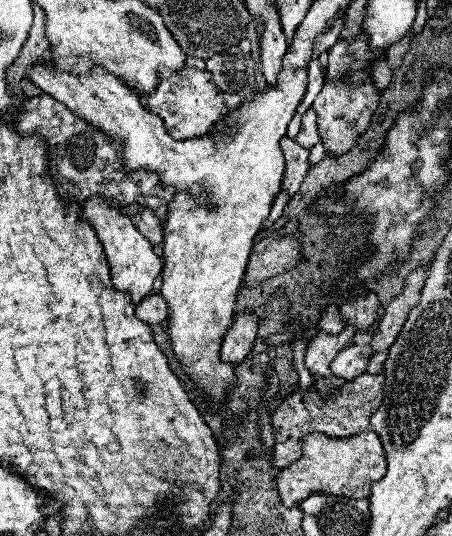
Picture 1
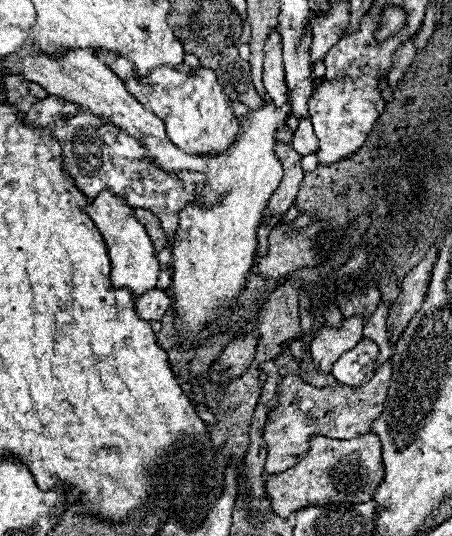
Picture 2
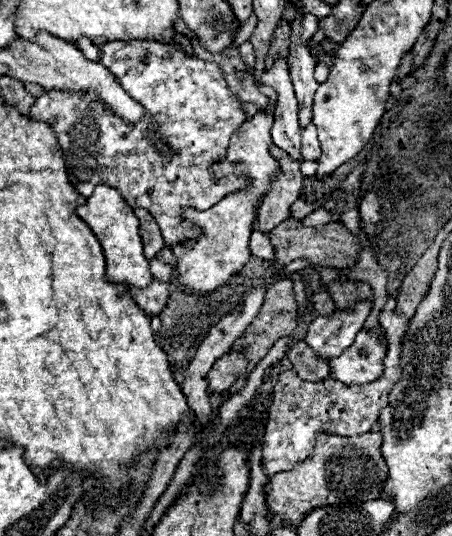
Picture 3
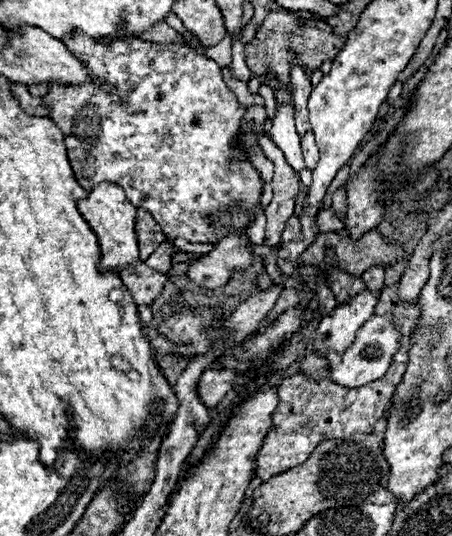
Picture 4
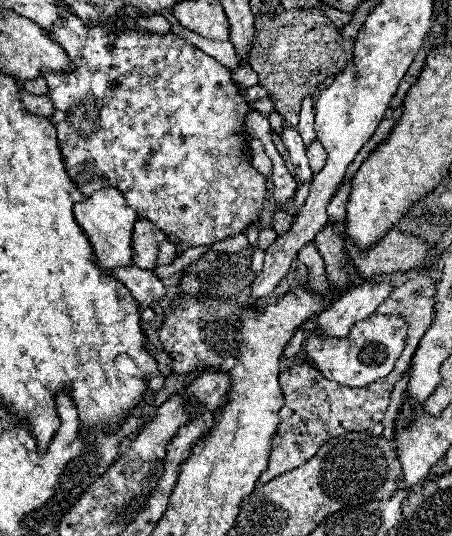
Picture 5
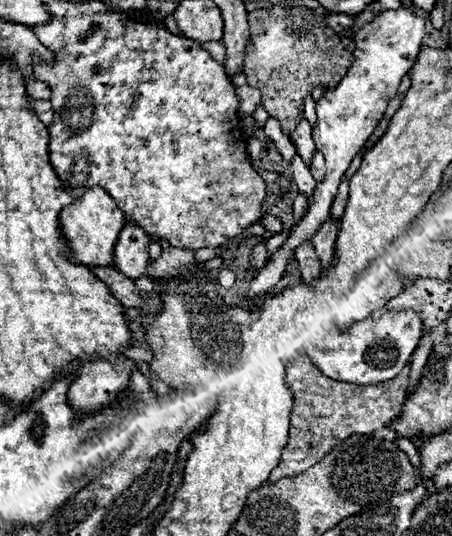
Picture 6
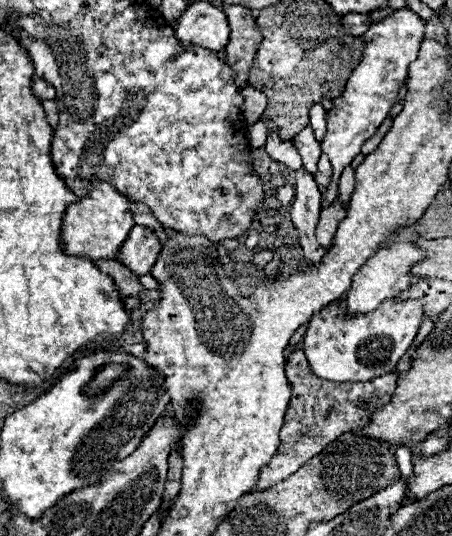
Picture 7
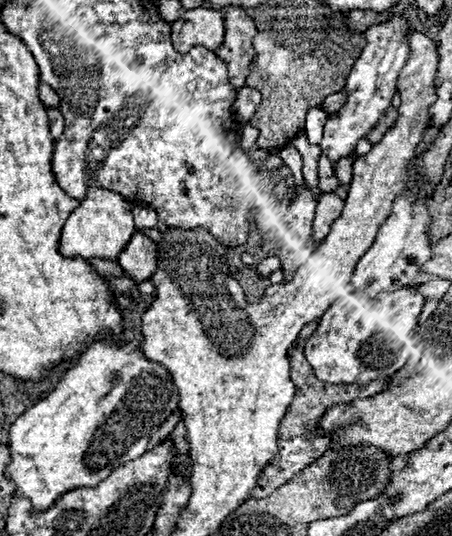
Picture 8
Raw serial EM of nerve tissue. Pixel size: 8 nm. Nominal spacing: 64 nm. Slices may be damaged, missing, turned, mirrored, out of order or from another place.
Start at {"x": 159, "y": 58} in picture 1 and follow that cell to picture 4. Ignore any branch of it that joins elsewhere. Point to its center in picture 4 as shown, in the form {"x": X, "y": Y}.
{"x": 122, "y": 16}

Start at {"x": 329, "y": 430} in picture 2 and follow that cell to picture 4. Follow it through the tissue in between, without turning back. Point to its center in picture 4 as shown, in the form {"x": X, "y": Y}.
{"x": 311, "y": 412}

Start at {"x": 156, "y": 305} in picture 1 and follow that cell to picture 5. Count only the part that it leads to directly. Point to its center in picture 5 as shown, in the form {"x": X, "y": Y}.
{"x": 147, "y": 289}

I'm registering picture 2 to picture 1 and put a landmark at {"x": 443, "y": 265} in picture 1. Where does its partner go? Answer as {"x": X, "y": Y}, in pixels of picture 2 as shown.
{"x": 446, "y": 262}

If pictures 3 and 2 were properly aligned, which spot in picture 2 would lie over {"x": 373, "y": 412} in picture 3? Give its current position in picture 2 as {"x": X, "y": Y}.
{"x": 373, "y": 415}

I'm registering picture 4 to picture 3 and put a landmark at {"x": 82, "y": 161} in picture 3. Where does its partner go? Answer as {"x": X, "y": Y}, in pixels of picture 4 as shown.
{"x": 85, "y": 158}

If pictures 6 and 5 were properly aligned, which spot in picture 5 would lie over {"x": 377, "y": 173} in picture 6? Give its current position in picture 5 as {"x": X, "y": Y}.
{"x": 385, "y": 164}

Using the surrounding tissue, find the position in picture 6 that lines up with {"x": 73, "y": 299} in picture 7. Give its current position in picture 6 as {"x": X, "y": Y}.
{"x": 62, "y": 301}

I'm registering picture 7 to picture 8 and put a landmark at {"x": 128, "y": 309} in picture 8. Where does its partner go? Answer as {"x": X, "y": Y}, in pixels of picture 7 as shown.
{"x": 124, "y": 306}

